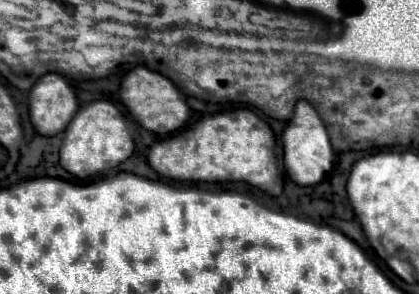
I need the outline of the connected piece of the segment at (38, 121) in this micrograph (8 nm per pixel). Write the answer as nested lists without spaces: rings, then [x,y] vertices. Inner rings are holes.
[[[57,73],[43,75],[29,93],[29,117],[41,135],[57,135],[77,111],[77,97]]]

